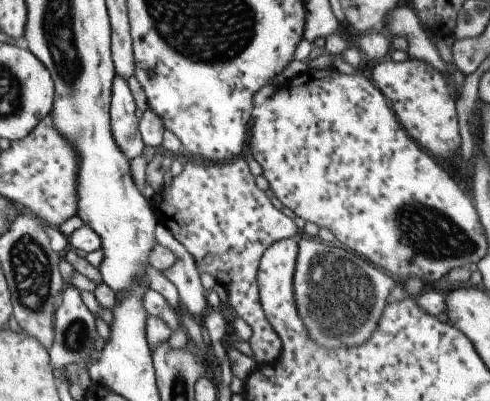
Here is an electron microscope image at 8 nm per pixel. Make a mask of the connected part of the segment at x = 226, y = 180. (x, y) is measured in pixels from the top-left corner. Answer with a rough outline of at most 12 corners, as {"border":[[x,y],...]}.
{"border":[[243,155],[185,158],[145,196],[154,217],[226,288],[254,361],[280,357],[260,307],[264,249],[292,218]]}

